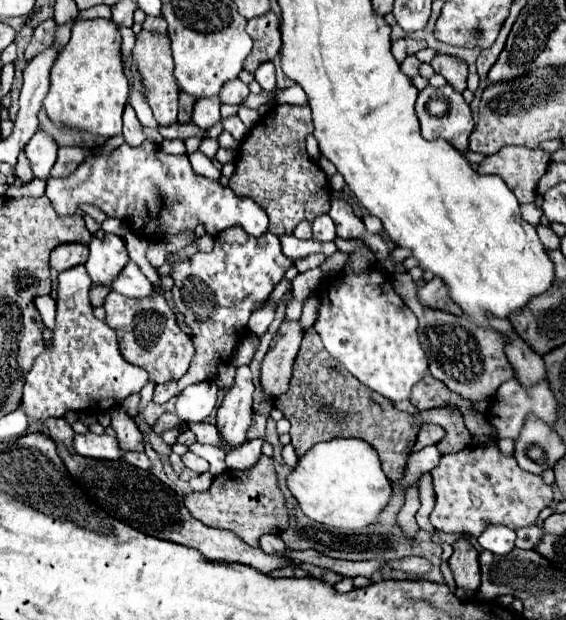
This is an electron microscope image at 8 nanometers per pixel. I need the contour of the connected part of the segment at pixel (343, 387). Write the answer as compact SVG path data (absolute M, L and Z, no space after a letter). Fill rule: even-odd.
M312 328L304 334L300 352L296 356L290 390L276 398L274 406L282 410L284 418L288 418L292 424L290 436L298 456L304 456L316 442L332 438L360 438L374 446L380 462L386 466L386 476L392 482L402 476L406 458L412 452L416 434L424 422L435 422L446 431L444 438L437 444L442 455L460 452L470 446L472 440L458 408L432 408L427 412L421 411L418 416L396 410L388 398L360 384L340 362L336 362L336 358L324 350L320 336Z

